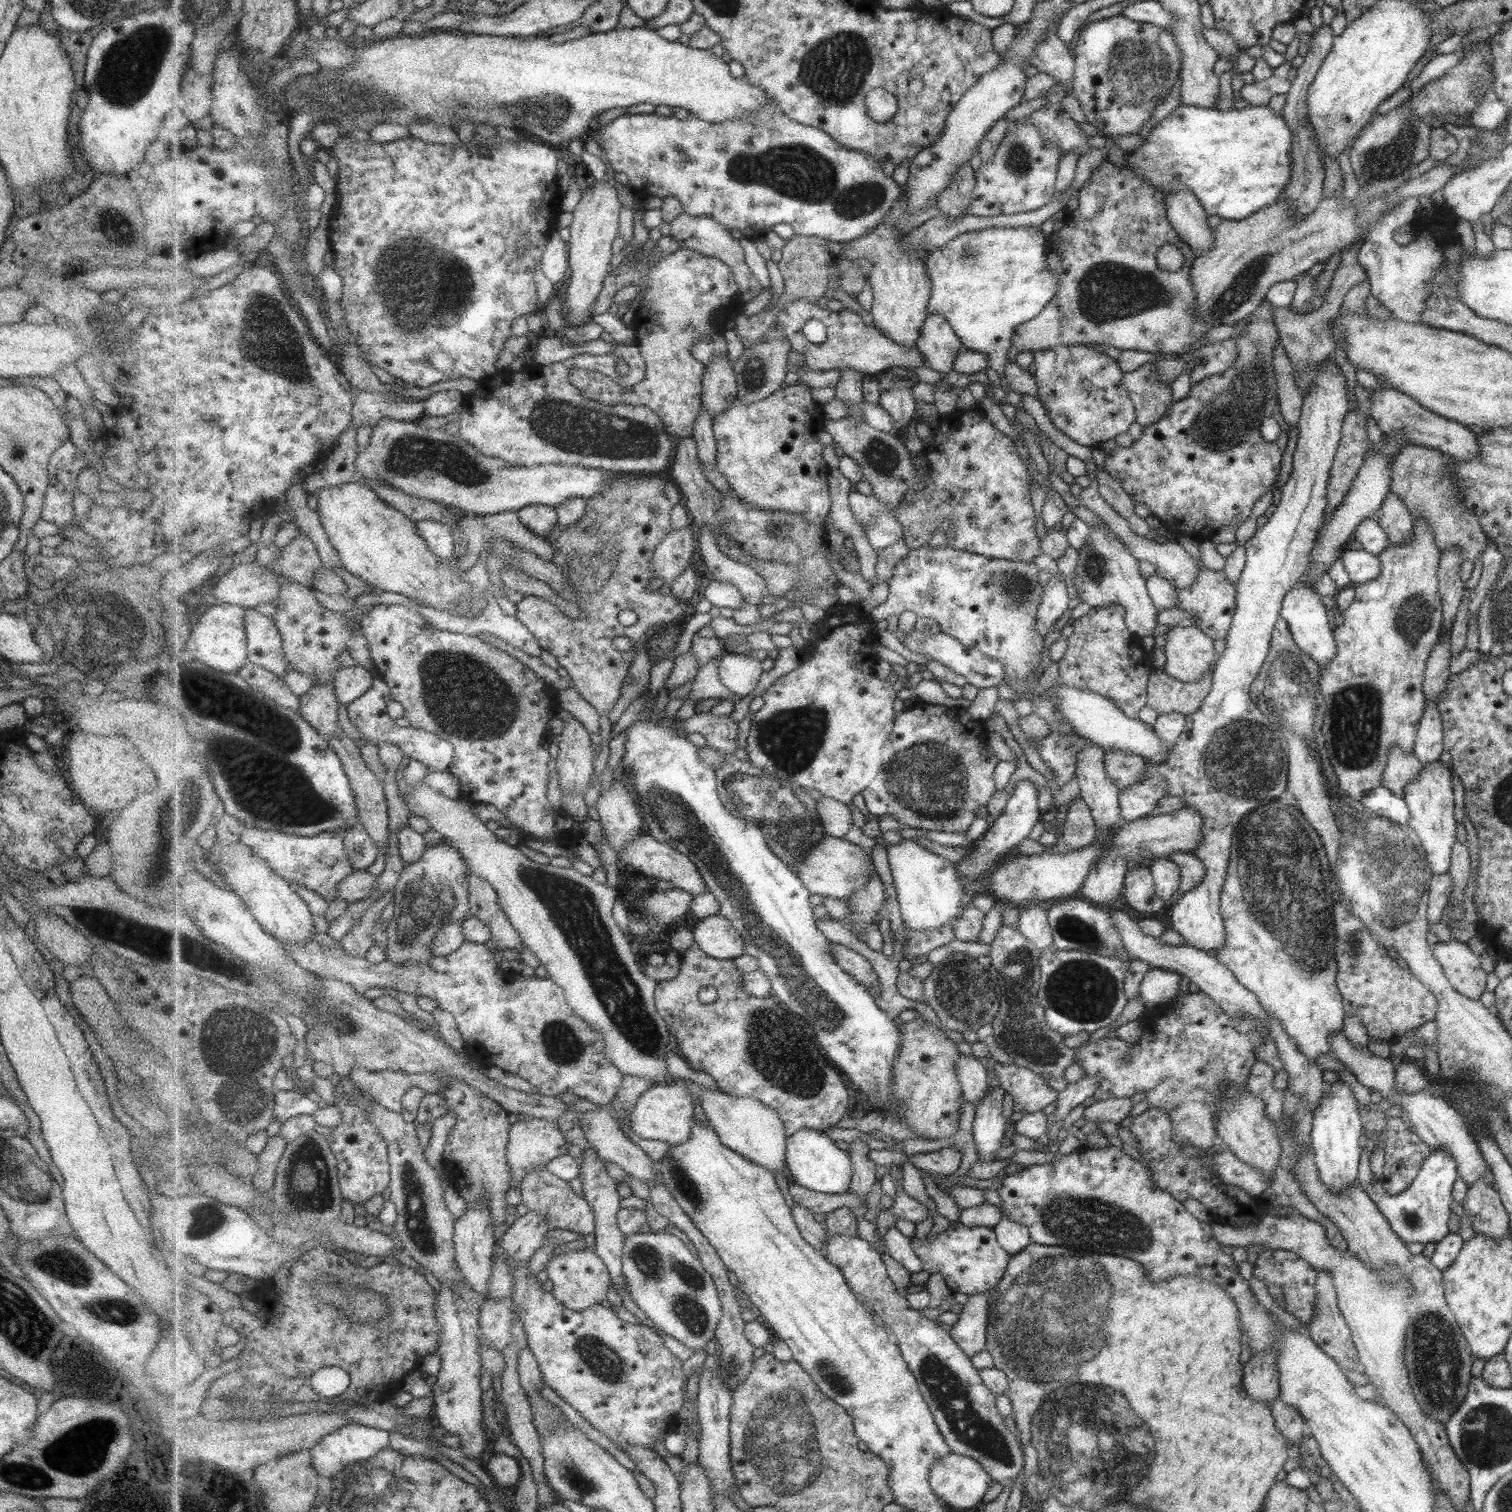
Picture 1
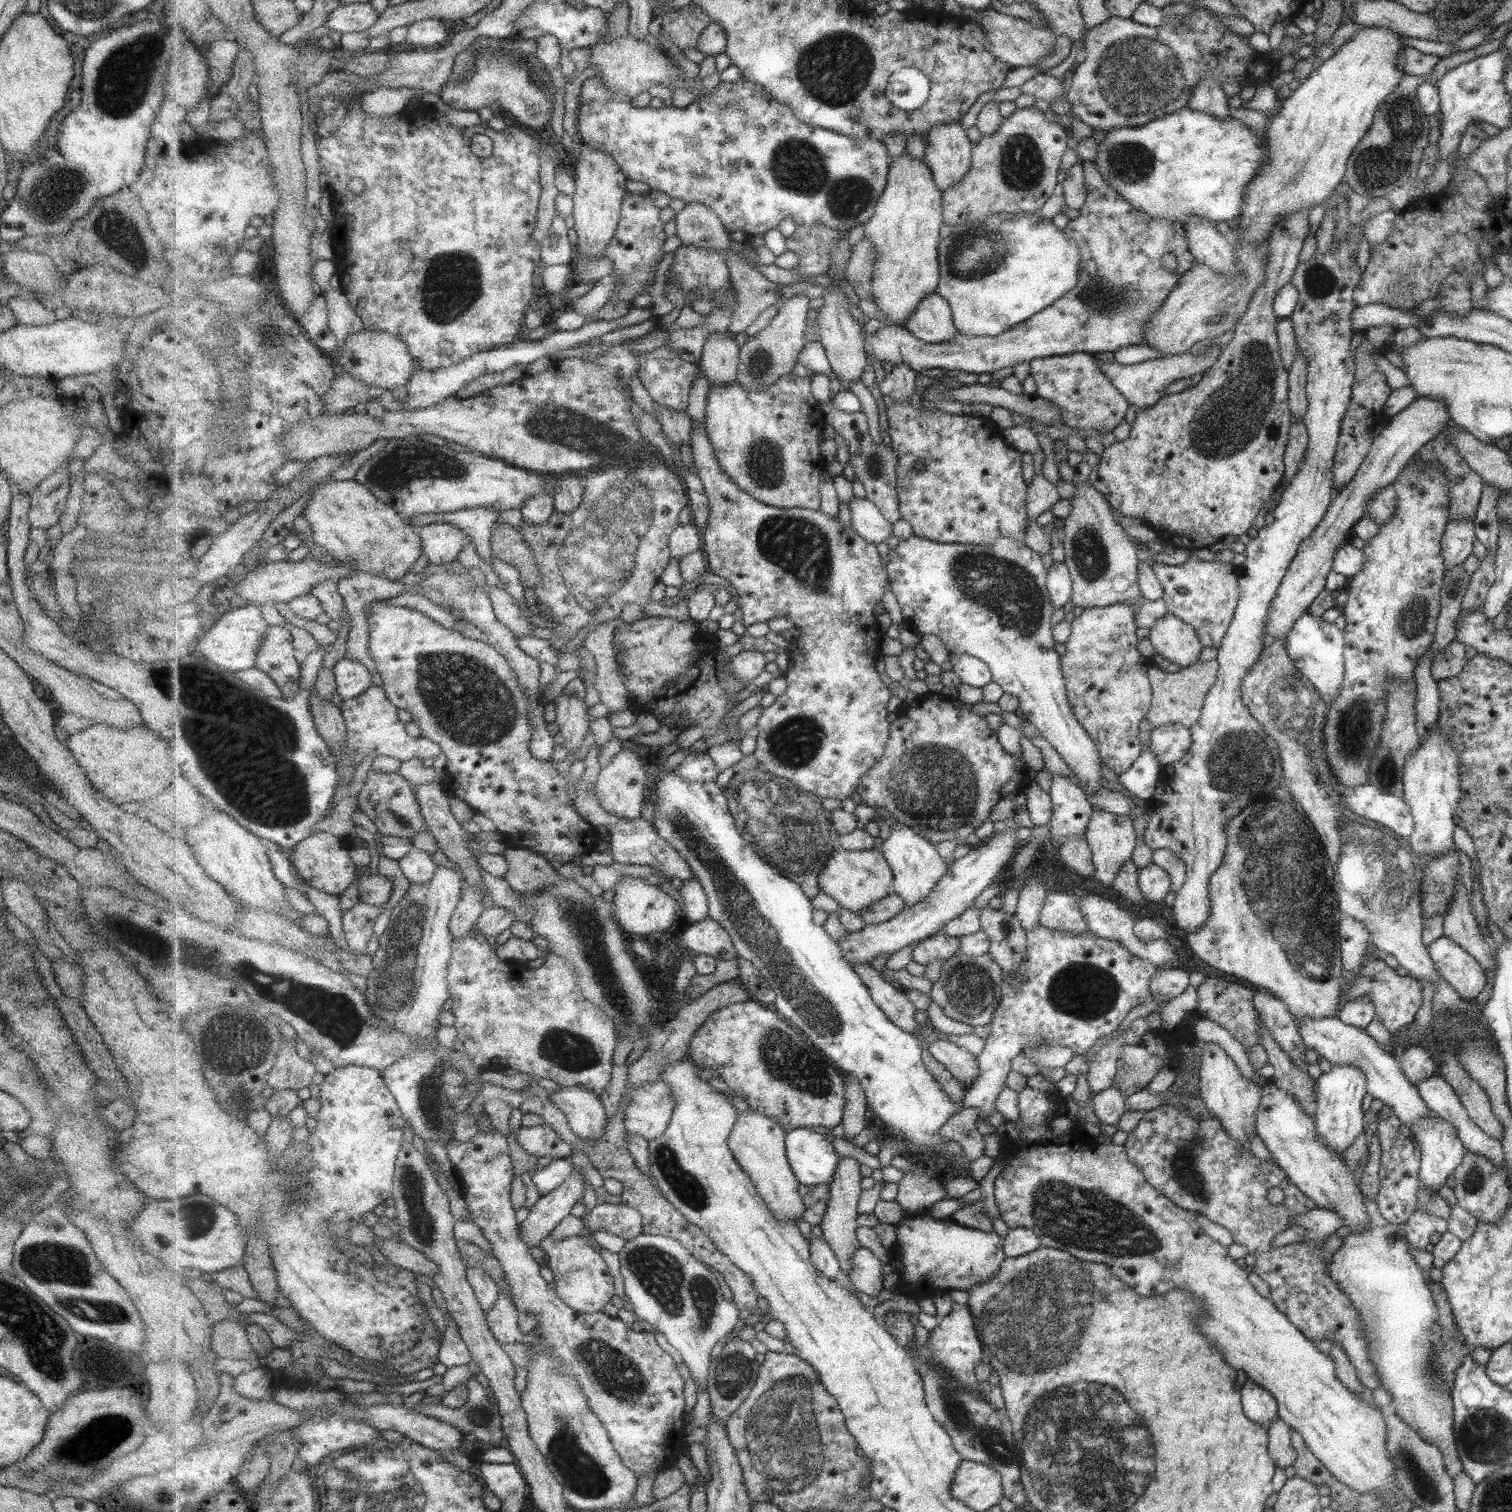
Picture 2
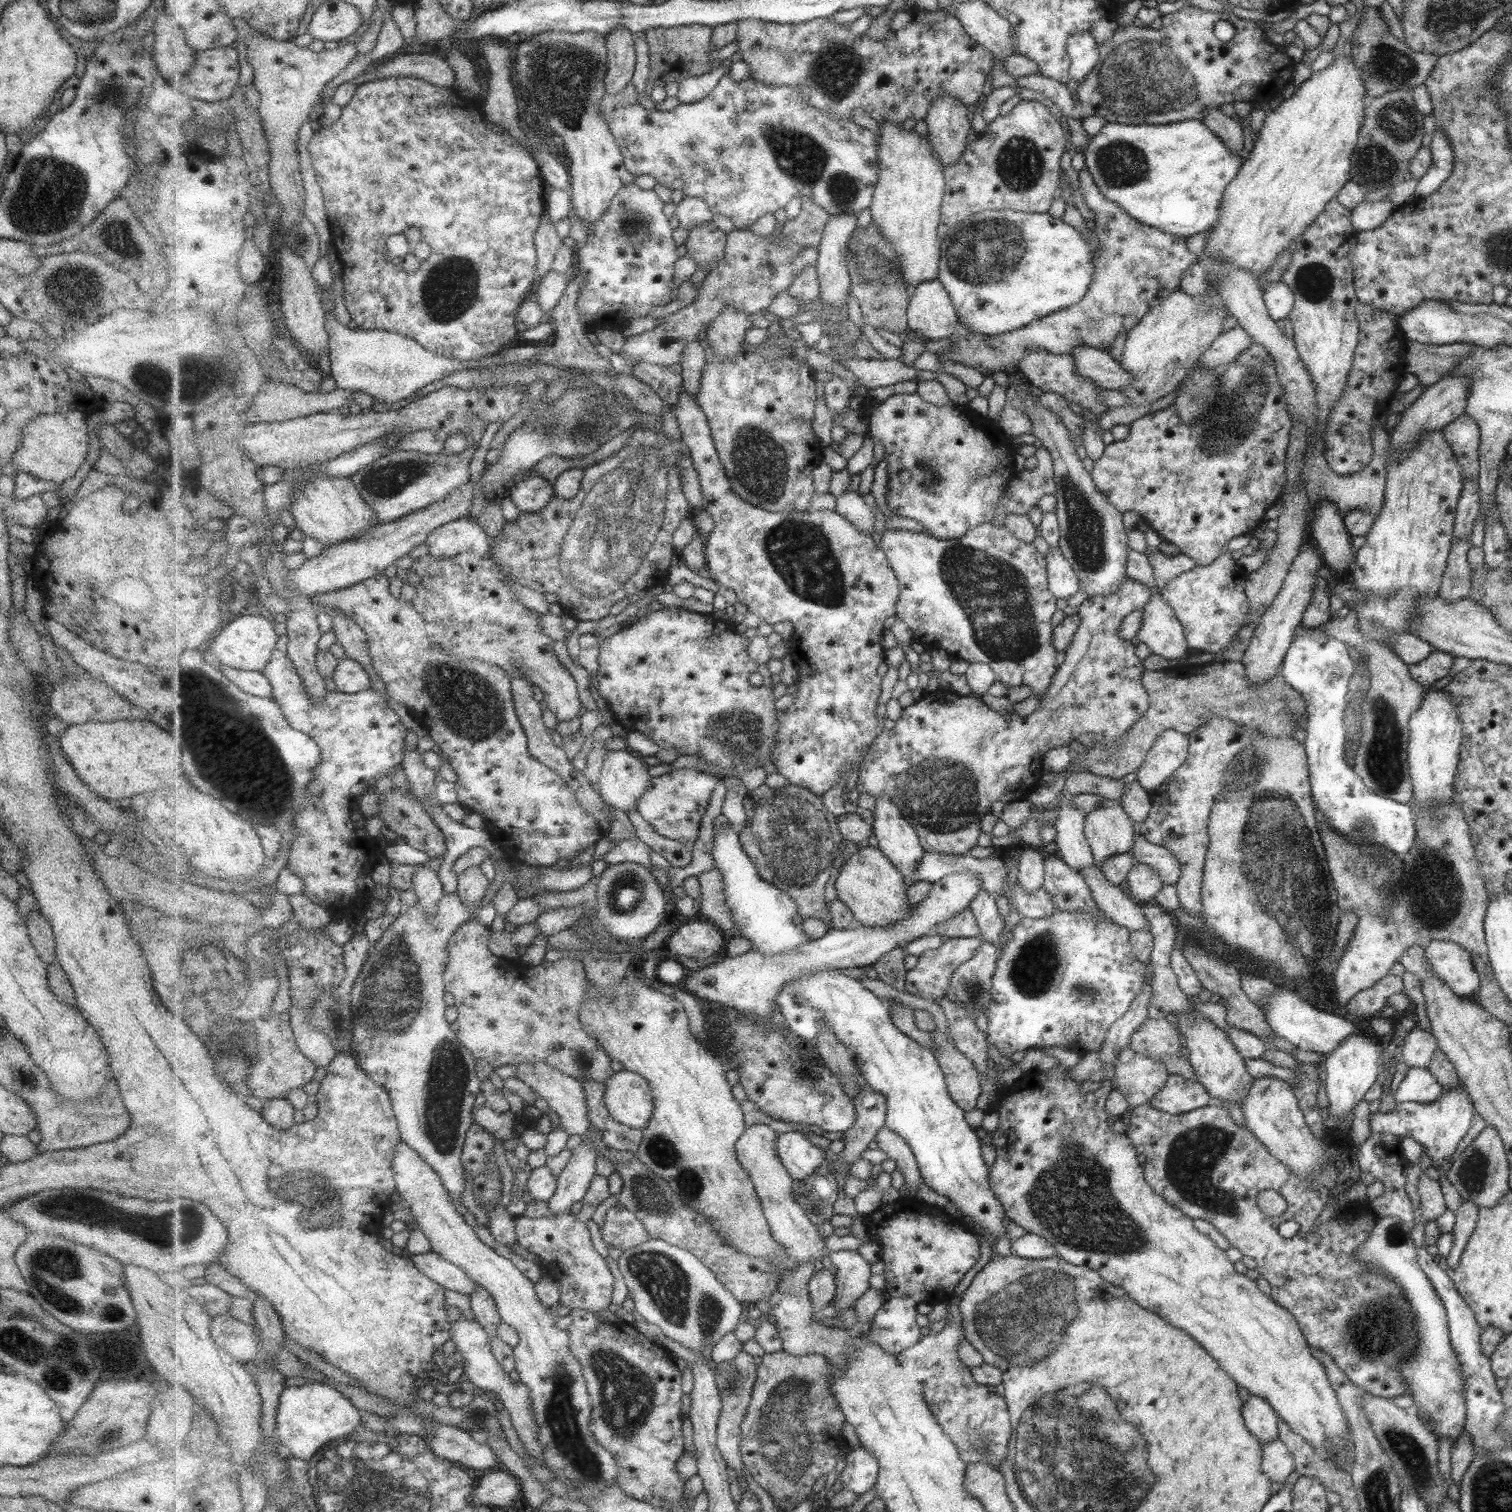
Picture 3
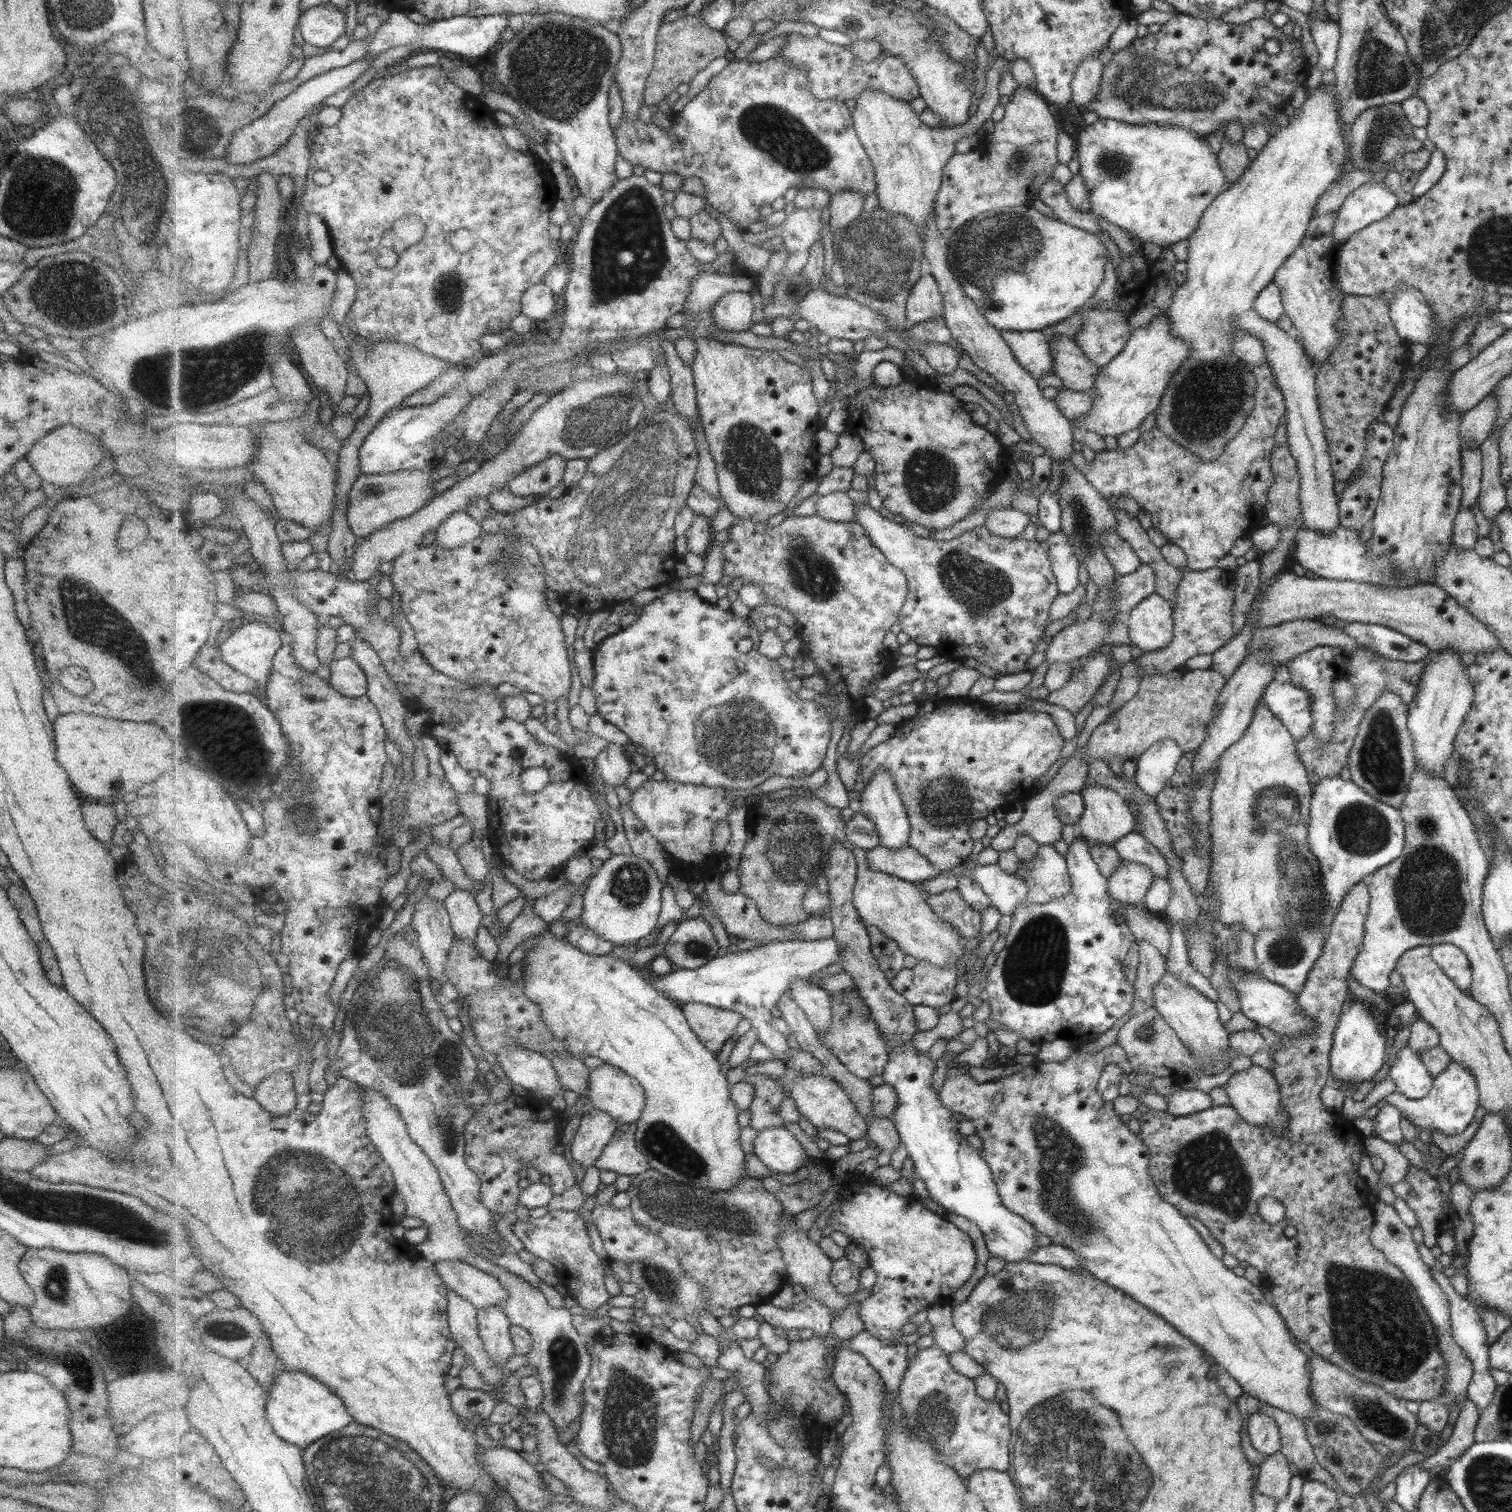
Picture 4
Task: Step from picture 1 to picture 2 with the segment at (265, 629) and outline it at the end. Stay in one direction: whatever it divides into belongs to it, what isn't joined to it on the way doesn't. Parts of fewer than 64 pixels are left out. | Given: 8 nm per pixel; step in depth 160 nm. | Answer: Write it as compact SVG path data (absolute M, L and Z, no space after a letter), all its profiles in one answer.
M286 626L269 627L260 646L256 667L273 678L285 699L292 700L302 690L302 665L295 658L293 636Z

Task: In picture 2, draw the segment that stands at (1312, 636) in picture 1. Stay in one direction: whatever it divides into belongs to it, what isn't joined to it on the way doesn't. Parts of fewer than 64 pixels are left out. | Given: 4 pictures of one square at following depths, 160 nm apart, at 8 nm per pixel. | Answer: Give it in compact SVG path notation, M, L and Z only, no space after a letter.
M1306 610L1294 622L1283 645L1287 656L1291 659L1291 664L1294 664L1296 669L1307 677L1313 688L1320 694L1319 698L1324 702L1326 711L1329 710L1333 701L1338 697L1343 678L1343 631L1337 629L1333 623L1327 623L1319 616L1313 616Z

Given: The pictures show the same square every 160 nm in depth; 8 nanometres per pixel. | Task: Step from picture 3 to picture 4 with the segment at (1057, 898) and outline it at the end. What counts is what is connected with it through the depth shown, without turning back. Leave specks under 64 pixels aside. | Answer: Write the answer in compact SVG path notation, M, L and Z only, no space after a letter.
M1038 845L1028 863L1019 862L1014 874L1026 886L1026 902L1043 904L1070 889L1066 860L1053 845Z

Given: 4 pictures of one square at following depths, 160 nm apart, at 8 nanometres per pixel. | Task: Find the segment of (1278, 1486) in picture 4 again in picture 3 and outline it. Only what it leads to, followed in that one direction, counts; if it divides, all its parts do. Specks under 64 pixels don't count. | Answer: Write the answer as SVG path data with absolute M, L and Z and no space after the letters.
M1275 1438L1274 1441L1263 1444L1262 1455L1263 1475L1271 1479L1271 1482L1283 1486L1289 1474L1294 1472L1293 1458L1286 1451L1285 1445L1279 1441L1279 1438Z

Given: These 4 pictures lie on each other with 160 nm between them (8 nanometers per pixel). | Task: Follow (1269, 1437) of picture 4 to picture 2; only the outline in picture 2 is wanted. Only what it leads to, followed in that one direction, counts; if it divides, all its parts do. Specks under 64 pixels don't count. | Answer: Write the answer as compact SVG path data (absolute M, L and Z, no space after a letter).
M1247 1380L1243 1386L1243 1410L1247 1410L1247 1418L1261 1427L1268 1428L1278 1417L1277 1400L1270 1391L1263 1390L1258 1383Z

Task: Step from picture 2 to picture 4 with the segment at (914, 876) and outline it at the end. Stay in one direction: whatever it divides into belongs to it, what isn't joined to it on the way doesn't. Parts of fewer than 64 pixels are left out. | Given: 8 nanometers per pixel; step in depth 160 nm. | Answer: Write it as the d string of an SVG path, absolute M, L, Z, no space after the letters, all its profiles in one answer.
M885 767L877 769L870 781L865 784L859 801L861 802L860 811L877 825L878 835L881 837L881 845L892 849L902 849L907 845L910 846L910 815L907 812L896 780Z

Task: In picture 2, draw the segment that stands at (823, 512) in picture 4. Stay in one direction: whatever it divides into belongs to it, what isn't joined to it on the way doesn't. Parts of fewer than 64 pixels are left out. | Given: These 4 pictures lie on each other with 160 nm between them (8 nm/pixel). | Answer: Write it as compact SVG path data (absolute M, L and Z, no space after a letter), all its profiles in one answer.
M855 497L848 508L851 511L851 527L869 542L881 544L892 536L893 525L871 500Z

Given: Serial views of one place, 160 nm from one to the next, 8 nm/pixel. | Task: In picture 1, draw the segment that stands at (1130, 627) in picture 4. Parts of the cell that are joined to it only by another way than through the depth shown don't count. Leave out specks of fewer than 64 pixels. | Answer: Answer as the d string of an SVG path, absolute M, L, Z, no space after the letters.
M1196 625L1169 627L1164 639L1163 650L1166 660L1163 673L1181 682L1195 682L1205 671L1209 674L1213 670L1214 662L1218 657L1218 654L1213 651L1213 640L1205 636Z

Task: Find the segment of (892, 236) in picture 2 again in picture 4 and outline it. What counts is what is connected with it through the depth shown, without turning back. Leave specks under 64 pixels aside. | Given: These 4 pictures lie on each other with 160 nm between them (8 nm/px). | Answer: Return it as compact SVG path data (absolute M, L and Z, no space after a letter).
M998 57L986 72L983 94L977 101L975 115L962 125L937 129L930 127L909 102L891 98L889 94L875 89L865 89L856 99L852 115L855 128L867 154L870 154L876 170L878 187L876 194L879 206L890 213L907 215L921 230L928 218L935 214L936 198L944 181L944 169L957 152L957 142L965 136L979 134L982 124L998 106L998 82L1005 71L1010 70L1010 61Z

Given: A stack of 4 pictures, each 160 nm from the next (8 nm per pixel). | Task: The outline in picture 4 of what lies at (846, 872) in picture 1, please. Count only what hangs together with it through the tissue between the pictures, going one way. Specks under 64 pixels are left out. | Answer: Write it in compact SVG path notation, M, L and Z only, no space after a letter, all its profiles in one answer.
M855 847L853 849L858 860L858 881L854 888L854 903L860 912L862 921L866 926L877 926L886 936L889 936L899 947L903 948L905 955L912 955L917 961L927 961L937 967L955 965L965 956L964 939L959 930L955 930L951 923L944 922L927 902L927 896L916 883L907 882L893 874L881 870L872 870L867 858L867 850Z

